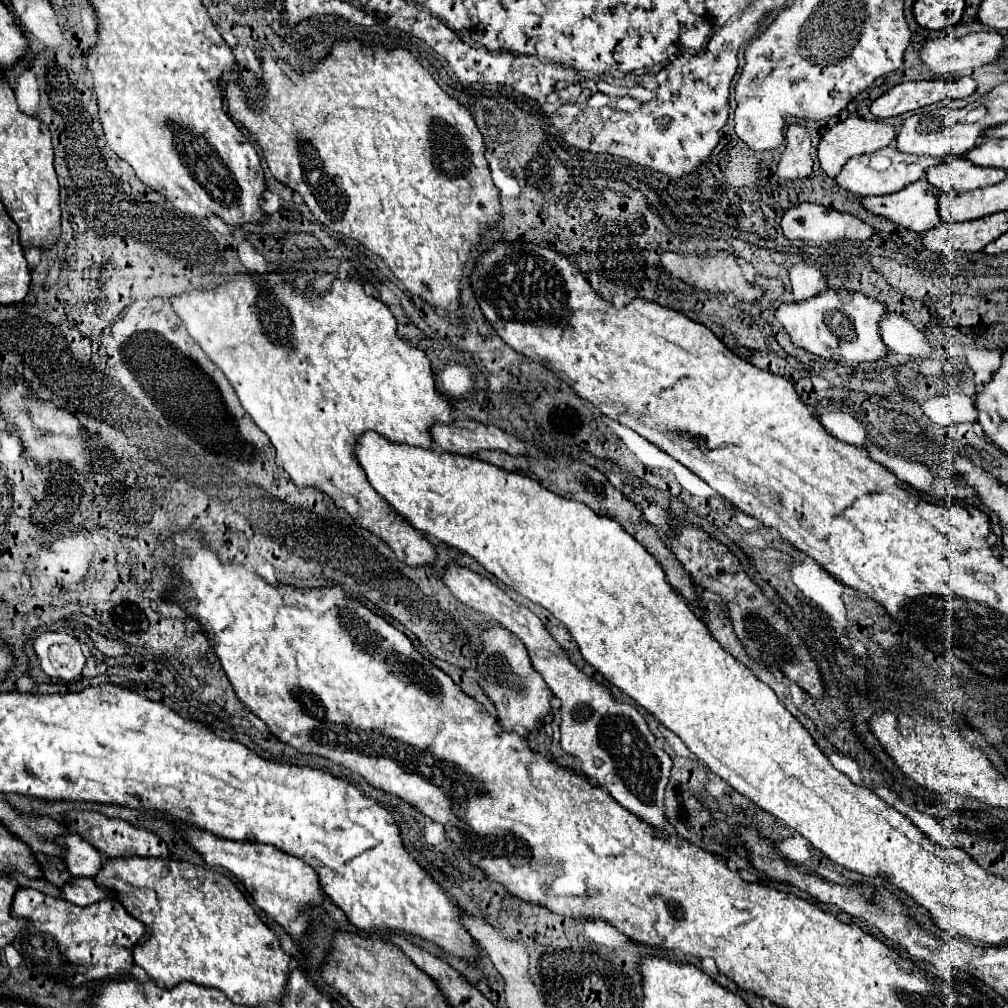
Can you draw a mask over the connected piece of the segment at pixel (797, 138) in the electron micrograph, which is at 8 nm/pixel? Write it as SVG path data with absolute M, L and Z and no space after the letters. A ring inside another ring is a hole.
M805 122L787 126L785 150L781 154L777 174L783 180L801 180L811 174L811 136Z

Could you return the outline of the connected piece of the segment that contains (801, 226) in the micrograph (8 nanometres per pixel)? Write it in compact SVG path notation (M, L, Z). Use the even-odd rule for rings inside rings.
M811 202L789 208L783 214L781 230L787 238L803 238L817 244L841 238L867 240L873 234L873 226L865 224L857 216L841 214Z

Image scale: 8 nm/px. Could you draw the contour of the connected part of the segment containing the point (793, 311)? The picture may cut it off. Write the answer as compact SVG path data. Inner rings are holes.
M827 288L803 302L785 302L777 308L775 318L791 336L795 346L801 346L825 360L837 360L847 364L861 364L879 360L885 356L885 346L877 332L879 318L885 314L885 304L877 302L863 292L833 290Z

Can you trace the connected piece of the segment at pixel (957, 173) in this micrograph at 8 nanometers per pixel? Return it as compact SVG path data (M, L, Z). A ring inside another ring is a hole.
M957 156L951 162L943 162L939 166L931 166L927 170L927 182L937 186L943 192L967 192L975 188L985 188L1001 182L1007 176L1005 170L977 166L971 160Z

